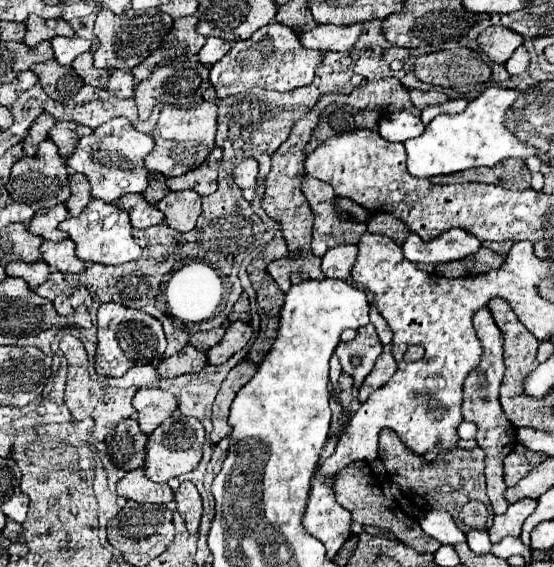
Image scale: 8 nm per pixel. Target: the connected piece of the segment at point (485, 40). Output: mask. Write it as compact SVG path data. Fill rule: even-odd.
M490 26L478 36L480 48L498 64L504 64L522 42L524 38L506 26Z

